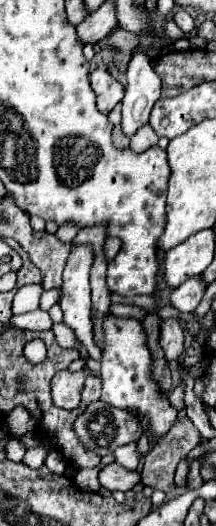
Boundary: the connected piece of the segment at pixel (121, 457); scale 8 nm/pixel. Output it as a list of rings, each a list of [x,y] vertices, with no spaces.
[[[135,444],[121,446],[113,454],[115,454],[115,462],[119,462],[121,466],[125,466],[129,470],[137,470],[137,466],[139,466],[139,454],[135,452]]]

